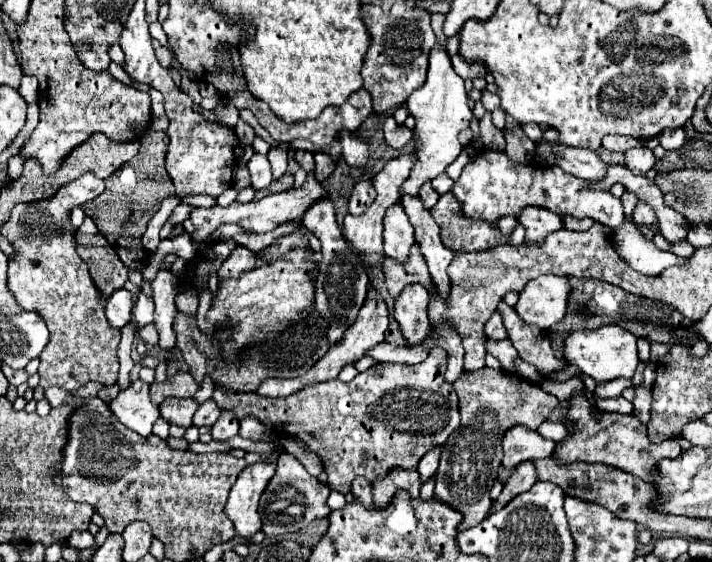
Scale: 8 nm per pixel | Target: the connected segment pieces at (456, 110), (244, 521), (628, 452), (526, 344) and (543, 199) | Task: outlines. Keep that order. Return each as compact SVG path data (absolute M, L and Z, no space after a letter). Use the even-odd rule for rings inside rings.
M437 41L437 45L429 53L429 73L427 81L421 89L411 93L407 99L407 109L415 117L415 151L417 151L417 163L409 175L409 179L403 183L401 193L417 195L419 187L425 181L435 179L439 173L443 173L461 153L461 143L457 141L459 131L469 127L471 121L471 109L467 105L467 91L463 85L463 79L451 69L451 59L447 57L447 45Z
M257 461L253 465L247 465L231 487L225 513L233 521L239 537L253 537L261 529L257 507L259 497L271 477L271 463Z
M581 393L571 395L571 409L567 417L577 423L577 429L565 441L561 441L559 447L555 449L555 457L563 463L571 463L571 461L605 463L621 471L627 471L643 479L645 483L655 483L659 459L677 459L683 453L681 445L671 439L661 441L661 443L651 443L647 439L647 427L635 415L605 413L601 419L593 417L591 405Z
M499 301L497 313L503 317L503 325L507 329L507 335L513 343L513 347L519 351L521 359L535 365L541 375L549 377L551 371L561 371L565 365L555 359L551 351L549 337L543 335L543 331L537 325L527 325L523 323L515 309L509 307L505 301Z
M483 151L461 173L453 185L453 195L461 203L463 215L497 223L503 215L519 215L525 205L539 205L559 215L591 217L597 223L619 229L625 221L621 199L609 191L593 191L579 177L563 171L557 165L539 165L524 161L515 163L505 153Z

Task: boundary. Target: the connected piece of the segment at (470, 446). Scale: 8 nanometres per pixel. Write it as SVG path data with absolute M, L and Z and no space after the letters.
M483 367L473 373L465 371L453 383L453 389L459 395L461 425L457 431L451 433L445 443L445 451L437 469L435 499L463 513L463 523L459 525L459 529L463 531L479 525L493 505L489 491L503 459L503 433L513 425L527 425L529 429L537 429L559 405L559 399L551 393L545 393L539 385L523 381L517 373L507 373L503 369L497 371L489 367Z

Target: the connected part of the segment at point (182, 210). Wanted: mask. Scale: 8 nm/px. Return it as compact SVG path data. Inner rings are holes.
M180 203L172 212L169 219L175 224L182 224L186 219L190 218L190 213L194 209L190 205Z

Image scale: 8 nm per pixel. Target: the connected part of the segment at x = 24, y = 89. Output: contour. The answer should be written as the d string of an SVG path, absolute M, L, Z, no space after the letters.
M23 75L19 93L23 93L23 97L25 97L27 103L37 101L37 79L35 77L29 77L29 75Z

